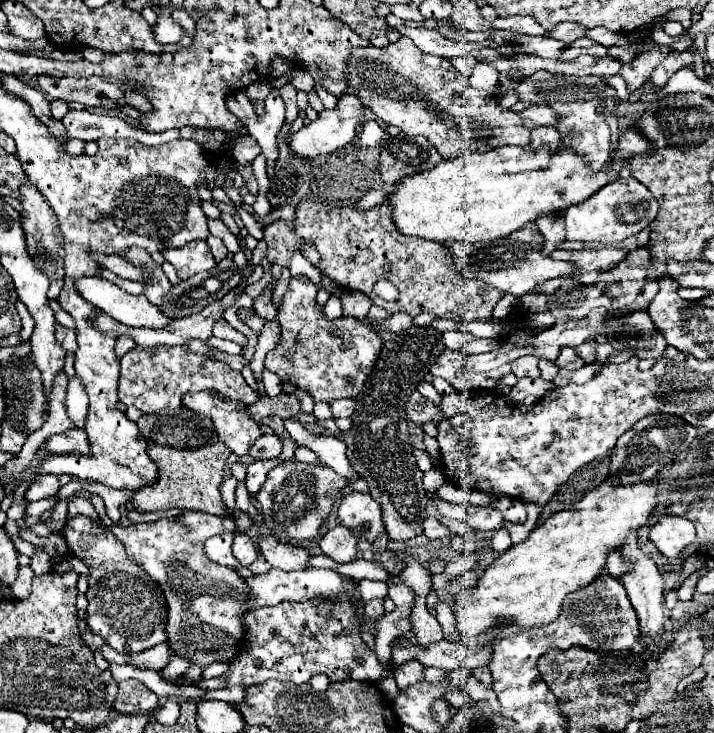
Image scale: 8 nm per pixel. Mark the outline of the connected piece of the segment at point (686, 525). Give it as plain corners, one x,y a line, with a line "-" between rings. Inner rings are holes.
664,515
656,525
650,527
650,541
670,559
680,559
684,549
694,539
692,521
678,515

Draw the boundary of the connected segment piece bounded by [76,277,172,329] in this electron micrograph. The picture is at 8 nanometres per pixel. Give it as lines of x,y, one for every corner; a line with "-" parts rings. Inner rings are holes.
82,277
76,287
86,301
124,325
164,329
172,323
172,319
164,319
164,315
160,315
160,309
152,305
144,295
128,295
106,279

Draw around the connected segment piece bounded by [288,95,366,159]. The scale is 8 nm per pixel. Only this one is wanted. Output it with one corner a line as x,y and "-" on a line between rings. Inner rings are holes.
344,95
338,99
338,107
328,111
324,109
316,121
310,121
308,125
304,125
294,139
294,145
288,143
288,147
292,149
292,153
304,157
304,159
314,159
318,155
328,155
334,149
340,149
348,143
352,143
352,139
362,131
366,123
366,107
364,103
360,103
360,99
356,99
356,95

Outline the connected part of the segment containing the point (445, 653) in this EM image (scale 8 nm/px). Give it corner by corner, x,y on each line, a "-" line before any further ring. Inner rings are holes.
446,639
430,645
428,649
422,649
420,645
416,647
398,647
394,649
394,663
404,665
406,661
420,661
422,665
432,665
444,671
452,671
462,667
466,661
466,647
462,643
448,643

